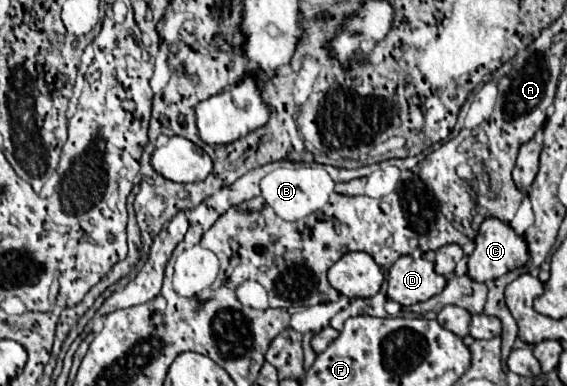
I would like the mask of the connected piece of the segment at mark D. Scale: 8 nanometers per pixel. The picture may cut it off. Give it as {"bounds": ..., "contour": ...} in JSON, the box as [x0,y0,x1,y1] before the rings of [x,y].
{"bounds":[389,256,447,306],"contour":[[[401,256],[389,270],[389,298],[401,306],[411,306],[439,294],[447,284],[445,276],[433,270],[433,262],[425,258]]]}

